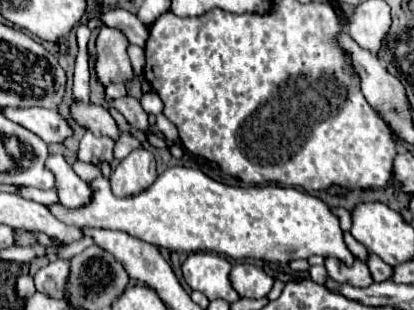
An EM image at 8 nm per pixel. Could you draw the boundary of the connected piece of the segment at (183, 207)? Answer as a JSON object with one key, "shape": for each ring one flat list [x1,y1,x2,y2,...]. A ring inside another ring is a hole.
{"shape":[[169,167,151,187,131,197,113,195,105,175,91,179,89,187,91,201,87,205,67,209,61,203,51,203,47,209,59,221,79,229,117,229,171,251,215,251,233,259,261,259,279,265,311,255,335,257,345,265,355,259,343,243,339,219,331,209,321,199,293,187,231,187,191,167]]}

